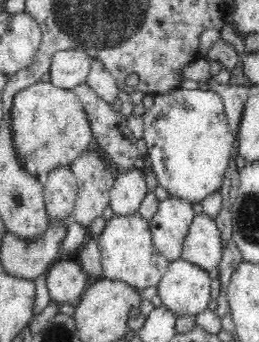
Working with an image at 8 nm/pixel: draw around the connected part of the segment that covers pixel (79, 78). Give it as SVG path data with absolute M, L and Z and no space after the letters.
M79 49L59 51L52 56L50 82L61 89L73 89L85 83L90 71L90 57Z

